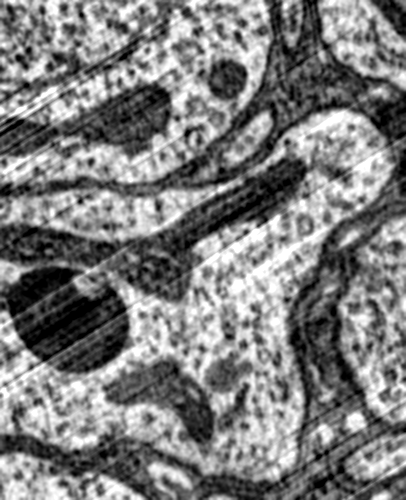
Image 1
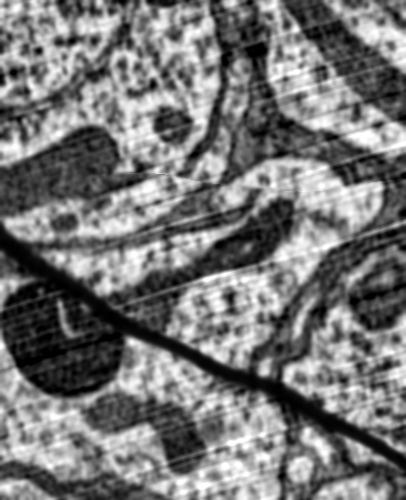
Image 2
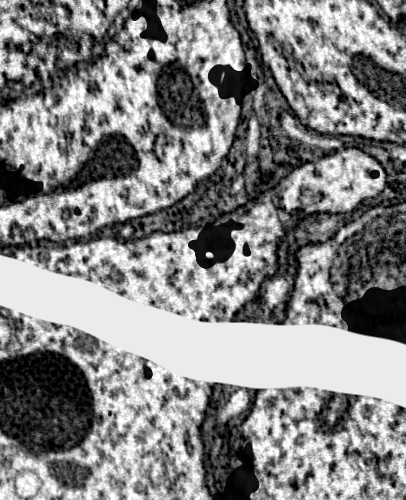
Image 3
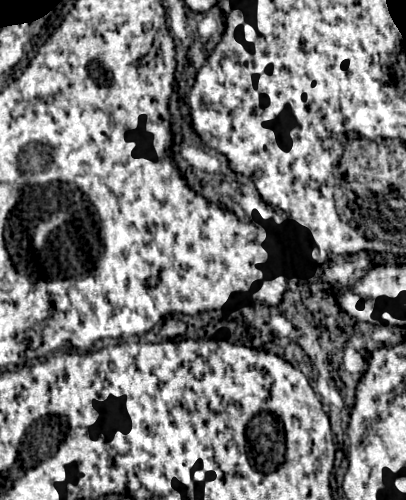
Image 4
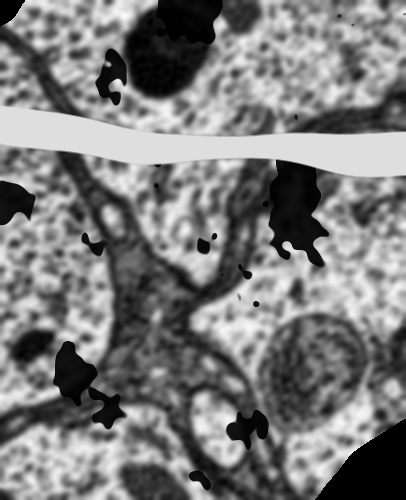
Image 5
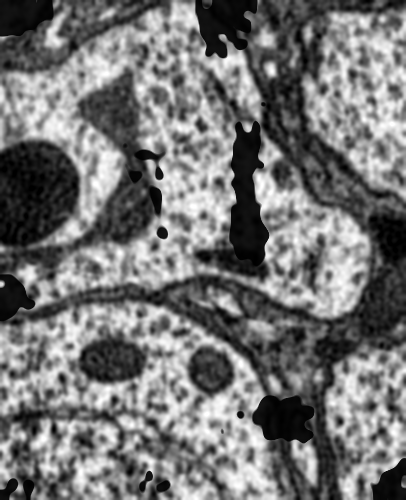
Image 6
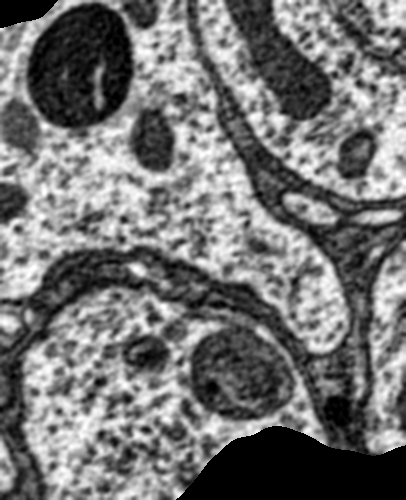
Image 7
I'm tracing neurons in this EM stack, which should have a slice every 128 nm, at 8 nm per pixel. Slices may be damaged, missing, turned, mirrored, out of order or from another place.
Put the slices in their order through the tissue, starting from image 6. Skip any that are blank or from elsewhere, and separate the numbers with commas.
6, 1, 2, 7, 3, 4, 5

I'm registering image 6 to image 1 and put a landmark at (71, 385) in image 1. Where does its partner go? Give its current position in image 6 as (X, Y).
(11, 129)

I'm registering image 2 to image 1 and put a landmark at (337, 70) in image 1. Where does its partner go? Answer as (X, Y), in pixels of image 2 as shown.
(286, 119)

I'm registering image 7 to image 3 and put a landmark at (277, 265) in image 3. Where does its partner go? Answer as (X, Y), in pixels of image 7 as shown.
(226, 268)

